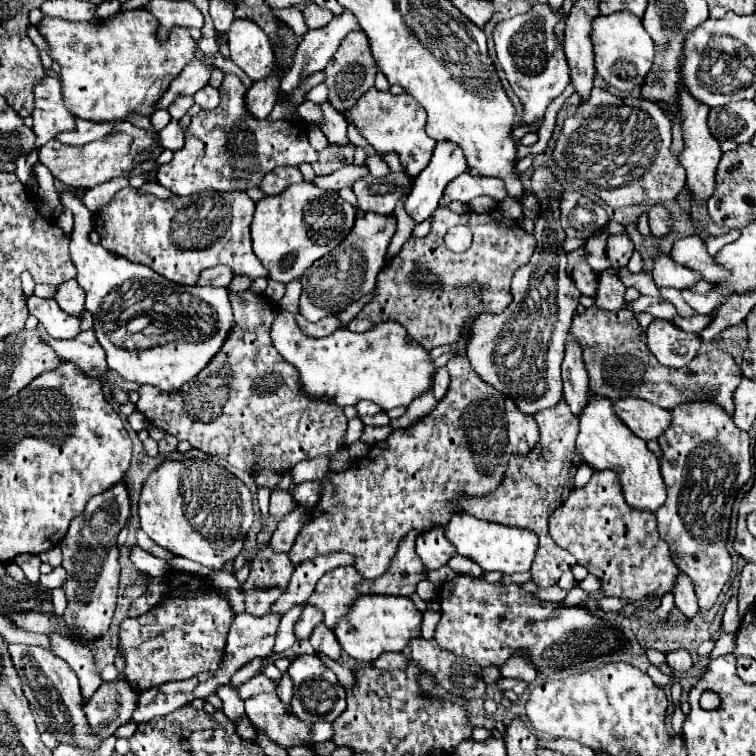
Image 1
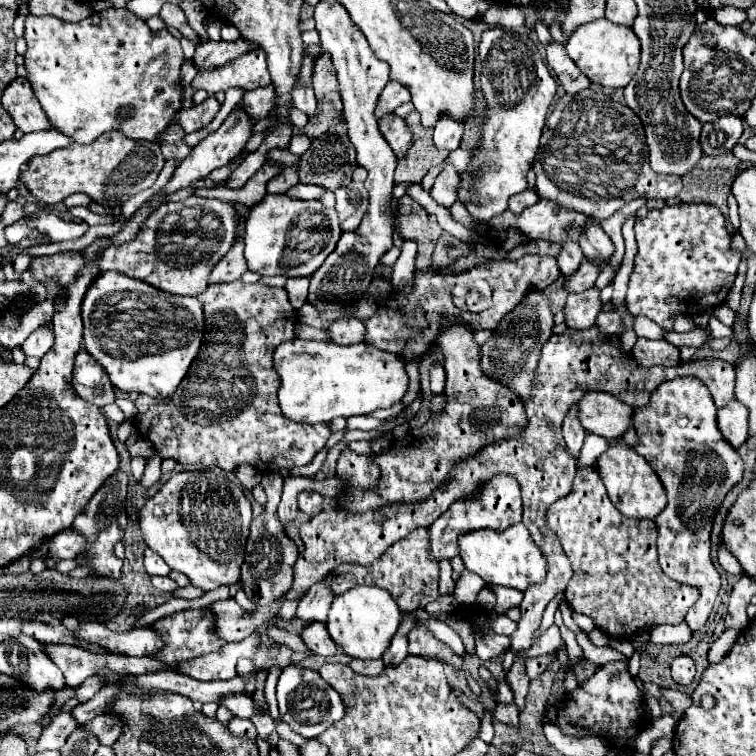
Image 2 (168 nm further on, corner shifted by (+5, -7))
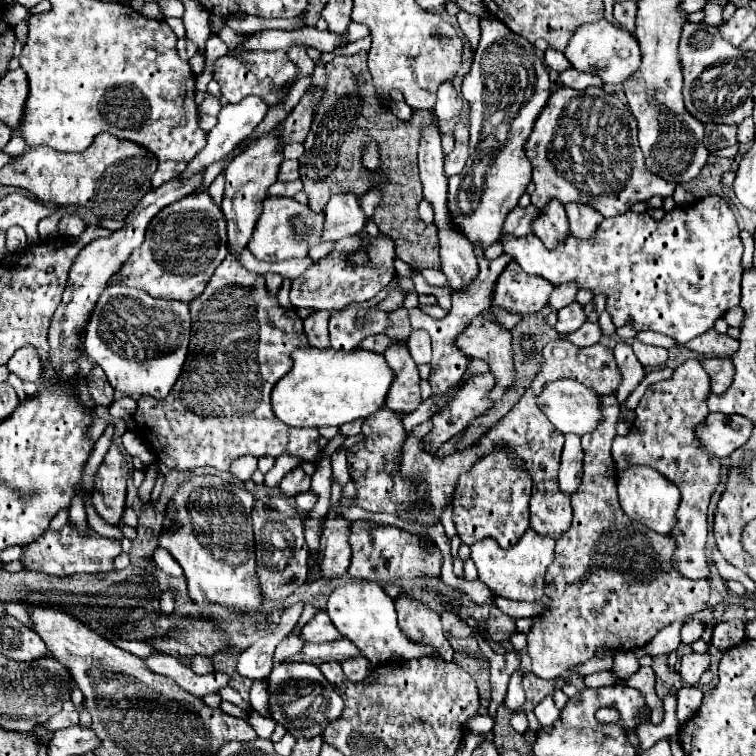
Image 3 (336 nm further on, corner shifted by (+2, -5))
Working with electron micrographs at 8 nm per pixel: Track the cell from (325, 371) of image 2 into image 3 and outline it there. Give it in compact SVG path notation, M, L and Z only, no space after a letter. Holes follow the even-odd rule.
M308 346L294 350L292 360L292 370L272 388L272 412L292 428L342 426L346 422L366 418L384 406L386 390L394 380L394 372L386 366L384 356L362 348L344 352Z

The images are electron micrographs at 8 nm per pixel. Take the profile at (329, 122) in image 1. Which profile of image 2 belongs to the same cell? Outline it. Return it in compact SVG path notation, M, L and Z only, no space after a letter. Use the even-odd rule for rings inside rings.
M313 86L293 88L291 96L293 96L293 104L295 104L297 110L305 112L309 118L317 116L317 98L315 98L315 92L313 92Z

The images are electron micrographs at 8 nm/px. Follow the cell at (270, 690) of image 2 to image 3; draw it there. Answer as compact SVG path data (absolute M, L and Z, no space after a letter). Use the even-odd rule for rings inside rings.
M318 612L304 628L302 628L304 642L334 642L340 638L336 626L332 624L328 612Z

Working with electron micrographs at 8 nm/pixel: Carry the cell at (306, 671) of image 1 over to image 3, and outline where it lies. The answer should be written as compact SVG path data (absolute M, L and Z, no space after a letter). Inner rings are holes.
M280 662L268 674L268 712L278 724L286 724L296 738L314 738L324 732L324 728L342 714L342 698L324 678L320 668L310 662Z

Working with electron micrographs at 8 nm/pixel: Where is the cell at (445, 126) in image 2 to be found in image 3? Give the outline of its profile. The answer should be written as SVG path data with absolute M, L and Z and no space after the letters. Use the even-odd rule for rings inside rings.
M444 82L438 88L438 100L436 100L436 106L434 106L436 116L444 122L450 122L452 118L460 116L460 108L462 108L462 98L458 96L456 88L450 82Z

